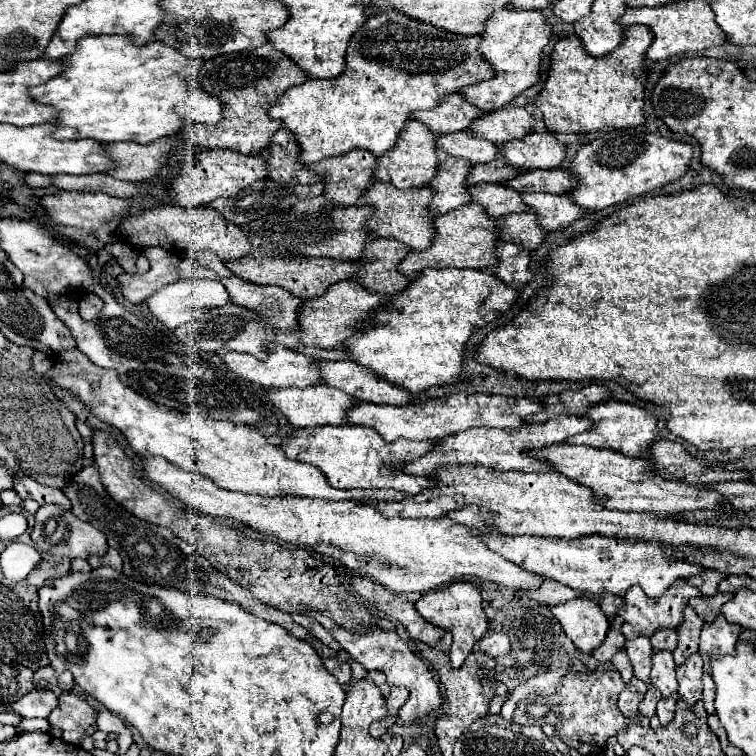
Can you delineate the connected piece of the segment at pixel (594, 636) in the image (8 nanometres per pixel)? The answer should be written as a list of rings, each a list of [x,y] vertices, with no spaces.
[[[579,596],[567,604],[551,606],[549,610],[561,622],[565,634],[573,640],[573,644],[585,654],[597,648],[609,630],[609,620],[591,598]]]

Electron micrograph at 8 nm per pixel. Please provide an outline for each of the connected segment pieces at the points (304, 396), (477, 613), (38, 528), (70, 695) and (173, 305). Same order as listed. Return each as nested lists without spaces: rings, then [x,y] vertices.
[[[317,384],[317,386],[311,386],[311,388],[273,388],[273,390],[269,390],[269,398],[289,418],[289,422],[295,428],[349,424],[345,420],[345,414],[355,406],[355,398],[353,396],[345,394],[343,390],[331,388],[327,384]]]
[[[453,582],[445,588],[433,590],[425,596],[421,596],[415,602],[415,608],[427,622],[431,622],[433,626],[441,626],[453,634],[453,644],[451,644],[451,652],[449,652],[453,668],[459,668],[463,664],[463,660],[473,650],[475,642],[487,632],[489,622],[487,622],[483,608],[481,608],[481,592],[471,582]]]
[[[43,504],[35,512],[35,526],[31,530],[31,540],[35,542],[35,546],[39,550],[57,554],[57,556],[67,556],[67,558],[77,558],[77,556],[87,558],[89,554],[105,552],[105,548],[107,548],[105,536],[101,536],[101,532],[97,532],[97,528],[81,522],[77,516],[71,514],[71,510],[65,510],[63,506],[57,506],[57,504]]]
[[[79,690],[61,692],[59,706],[47,718],[49,724],[61,728],[61,738],[75,746],[81,742],[85,730],[97,722],[97,712],[81,698]]]
[[[177,280],[165,288],[161,288],[157,294],[149,296],[147,304],[151,314],[163,322],[167,328],[179,328],[193,320],[203,318],[213,308],[223,308],[229,302],[229,292],[219,280]]]

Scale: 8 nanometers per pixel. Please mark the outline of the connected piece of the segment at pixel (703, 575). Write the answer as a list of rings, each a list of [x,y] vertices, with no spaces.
[[[703,568],[697,576],[691,576],[687,578],[687,584],[699,588],[699,592],[703,596],[715,596],[717,594],[717,584],[723,580],[725,576],[717,570],[711,570],[711,568]]]

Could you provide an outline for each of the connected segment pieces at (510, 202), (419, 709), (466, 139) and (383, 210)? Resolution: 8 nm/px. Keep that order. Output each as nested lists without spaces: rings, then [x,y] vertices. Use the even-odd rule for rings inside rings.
[[[477,184],[471,186],[473,202],[481,202],[487,214],[493,218],[503,218],[513,212],[527,212],[529,206],[523,202],[523,194],[505,184]]]
[[[305,612],[309,618],[317,620],[321,626],[325,626],[331,636],[341,644],[343,650],[349,652],[349,656],[353,660],[357,660],[359,664],[363,664],[367,670],[383,670],[387,674],[387,684],[389,686],[405,686],[411,697],[407,705],[404,705],[398,713],[396,723],[397,724],[413,724],[419,716],[425,716],[429,714],[431,710],[439,710],[441,708],[441,694],[439,694],[439,686],[429,670],[429,666],[413,654],[413,650],[397,636],[395,630],[383,630],[383,628],[369,628],[365,634],[361,632],[353,632],[353,630],[347,630],[343,626],[337,626],[333,620],[329,620],[327,616],[323,616],[321,612]]]
[[[461,130],[461,132],[453,132],[449,136],[439,136],[437,146],[441,150],[445,150],[449,156],[465,158],[465,160],[471,160],[473,164],[489,162],[497,156],[495,142],[479,138],[471,130]]]
[[[375,182],[367,196],[363,198],[365,204],[375,206],[375,214],[369,218],[367,228],[383,238],[395,238],[411,246],[413,250],[425,250],[433,244],[437,232],[433,226],[433,216],[429,212],[429,204],[433,200],[435,192],[431,186],[419,186],[409,190],[399,190],[391,182]]]

